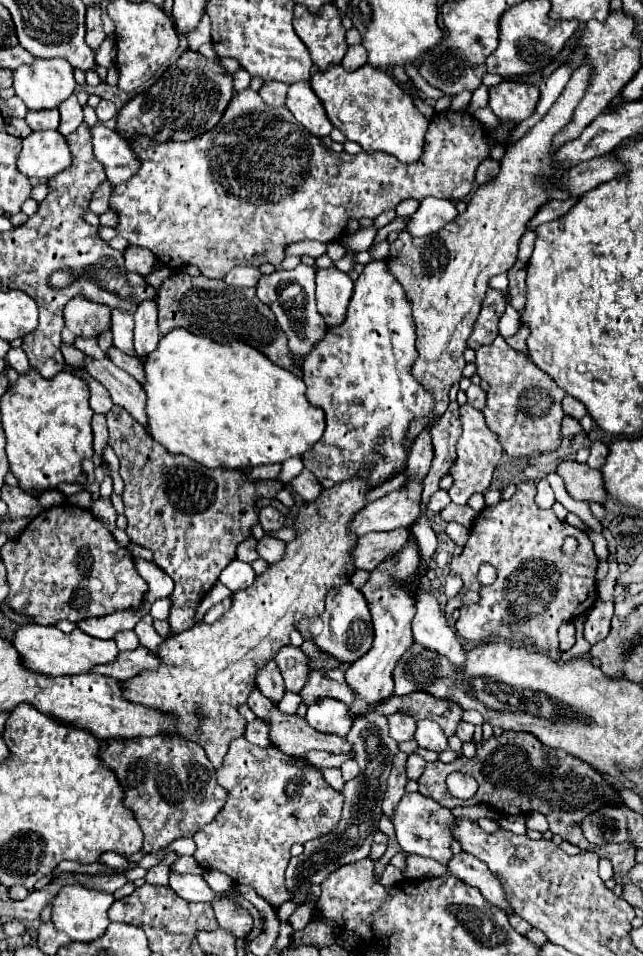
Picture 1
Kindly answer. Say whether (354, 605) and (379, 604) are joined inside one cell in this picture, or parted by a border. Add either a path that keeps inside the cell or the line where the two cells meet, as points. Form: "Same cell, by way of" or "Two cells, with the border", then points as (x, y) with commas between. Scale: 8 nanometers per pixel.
Two cells, with the border (346, 667), (362, 658), (373, 644), (374, 627), (372, 617), (366, 599), (362, 596), (360, 590)

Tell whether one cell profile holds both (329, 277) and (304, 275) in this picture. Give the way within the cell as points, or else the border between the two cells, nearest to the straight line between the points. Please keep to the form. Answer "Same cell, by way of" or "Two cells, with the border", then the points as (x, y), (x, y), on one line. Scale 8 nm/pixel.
Two cells, with the border (317, 269), (317, 272), (315, 273), (315, 299), (317, 302), (318, 312), (322, 315), (323, 321), (326, 323), (326, 326), (329, 329)

